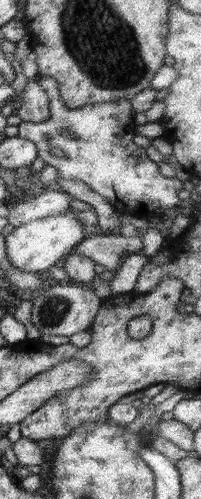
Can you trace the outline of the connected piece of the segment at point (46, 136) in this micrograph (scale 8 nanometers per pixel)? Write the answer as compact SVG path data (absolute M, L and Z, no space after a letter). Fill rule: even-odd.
M39 76L38 84L46 93L48 98L49 116L42 122L20 122L17 125L17 137L30 140L37 148L37 157L46 162L48 166L56 169L59 178L64 180L80 180L84 182L92 192L96 192L113 210L122 215L127 213L135 215L136 218L150 219L156 216L156 210L164 208L174 208L180 199L177 191L182 189L182 182L175 177L166 179L159 174L157 164L146 156L145 148L137 146L132 141L135 134L135 123L133 122L133 112L128 99L118 99L116 101L106 101L103 103L85 104L80 108L69 109L62 102L58 94L56 81L50 77Z

